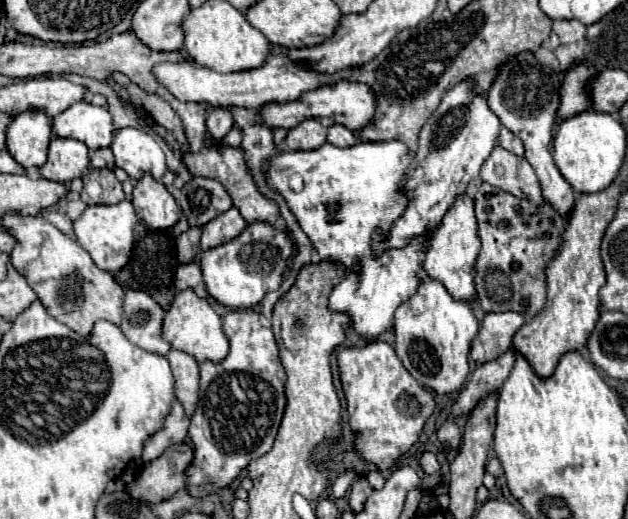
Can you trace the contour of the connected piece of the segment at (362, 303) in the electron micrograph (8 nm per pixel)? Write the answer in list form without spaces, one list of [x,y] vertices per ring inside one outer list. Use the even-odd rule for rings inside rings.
[[[362,141],[360,145],[344,149],[324,143],[322,147],[312,151],[282,151],[270,161],[268,183],[286,199],[290,211],[296,215],[302,231],[310,237],[322,261],[336,263],[344,269],[352,265],[360,267],[358,273],[348,273],[338,285],[334,285],[328,297],[328,309],[336,313],[346,313],[350,319],[348,325],[360,337],[376,339],[384,331],[388,331],[392,327],[396,307],[410,299],[410,295],[414,295],[414,291],[418,291],[422,283],[420,273],[428,245],[426,235],[410,237],[410,243],[404,249],[386,249],[382,255],[374,255],[372,251],[372,233],[380,231],[386,239],[394,221],[400,219],[410,205],[410,197],[402,189],[402,179],[414,155],[416,153],[408,149],[402,141]]]

